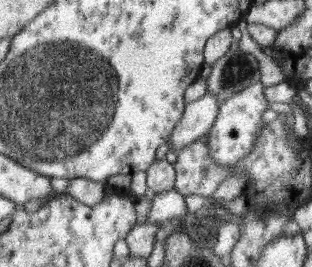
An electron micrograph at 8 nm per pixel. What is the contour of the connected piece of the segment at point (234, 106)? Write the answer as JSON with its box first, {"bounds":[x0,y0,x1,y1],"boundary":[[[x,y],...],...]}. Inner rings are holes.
{"bounds":[207,81,269,167],"boundary":[[[254,81],[254,85],[238,91],[230,99],[220,103],[216,120],[207,133],[207,149],[210,159],[216,165],[222,165],[222,167],[236,165],[238,161],[242,161],[255,149],[256,139],[258,139],[262,127],[266,125],[262,120],[262,115],[269,108],[268,104],[269,101],[265,98],[265,89],[260,81]]]}

